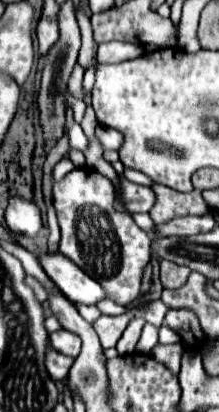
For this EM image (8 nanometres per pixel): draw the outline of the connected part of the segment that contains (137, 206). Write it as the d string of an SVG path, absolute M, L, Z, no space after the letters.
M121 179L123 185L123 201L129 213L149 213L155 205L155 193L149 187L135 185L127 179Z

